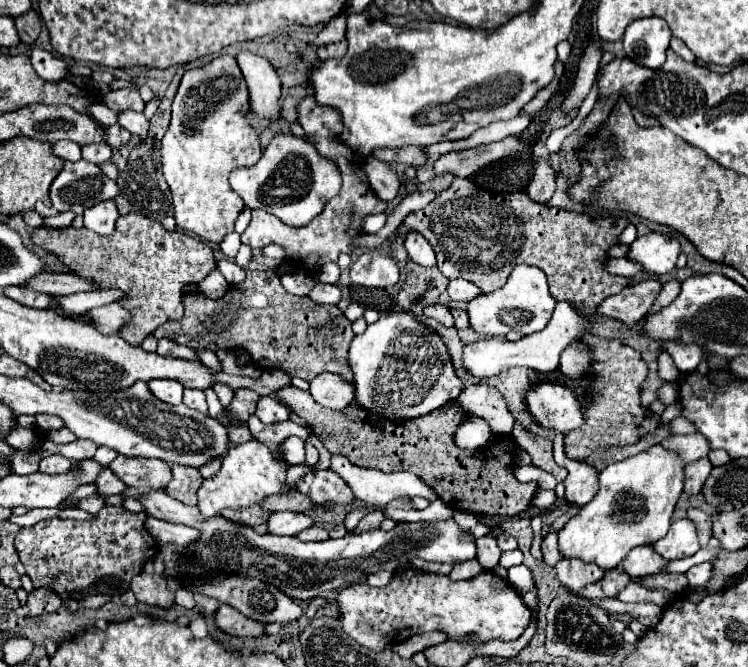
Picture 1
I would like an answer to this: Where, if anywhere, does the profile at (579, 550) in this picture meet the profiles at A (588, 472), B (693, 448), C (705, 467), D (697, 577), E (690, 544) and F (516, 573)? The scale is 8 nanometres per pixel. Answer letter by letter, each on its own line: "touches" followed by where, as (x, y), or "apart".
A: touches (596, 493)
B: touches (676, 452)
C: touches (684, 477)
D: apart
E: touches (663, 536)
F: apart

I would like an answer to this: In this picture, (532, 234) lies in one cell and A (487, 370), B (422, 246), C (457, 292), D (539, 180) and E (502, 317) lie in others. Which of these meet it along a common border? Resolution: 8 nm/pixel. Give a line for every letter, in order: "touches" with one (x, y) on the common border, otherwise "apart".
A: touches (575, 305)
B: touches (427, 241)
C: touches (470, 282)
D: touches (535, 200)
E: touches (529, 265)

